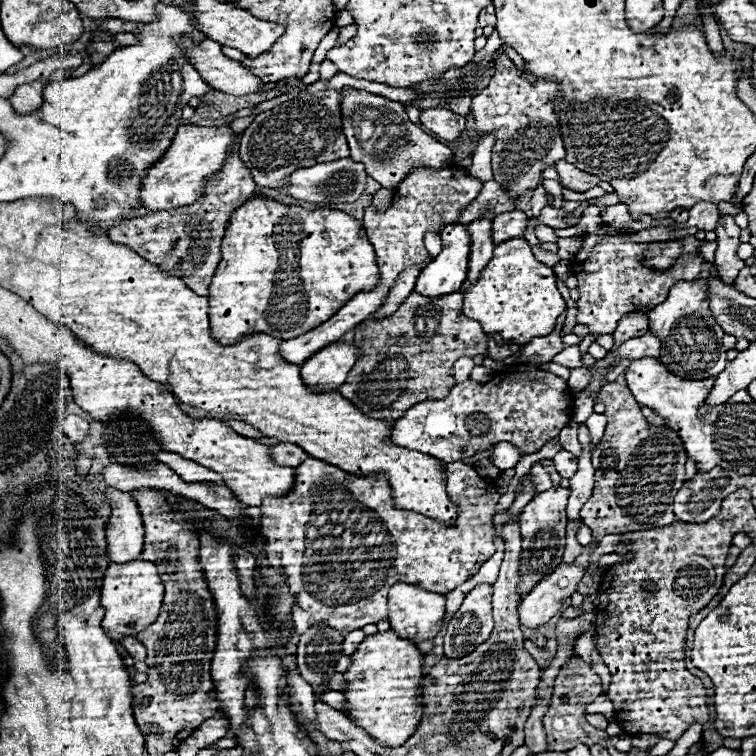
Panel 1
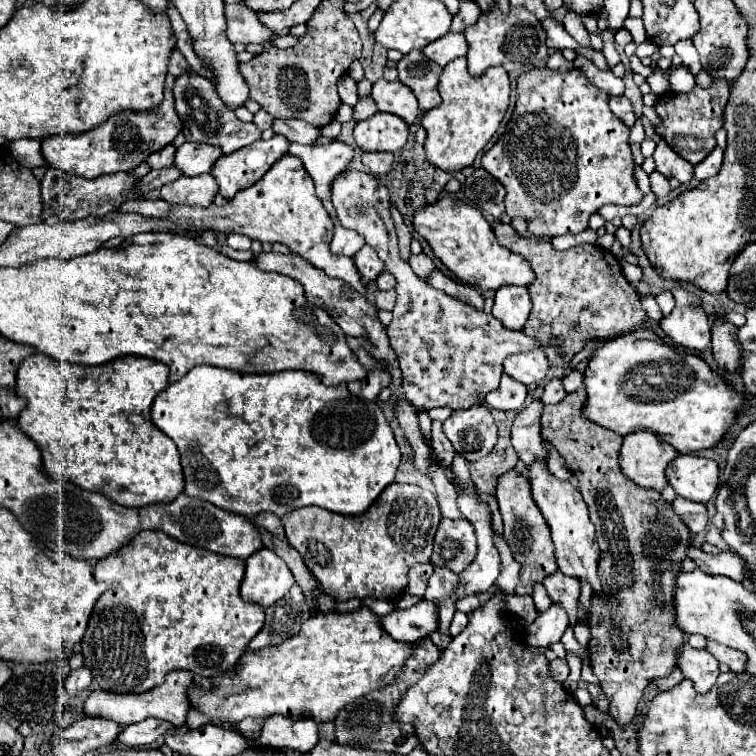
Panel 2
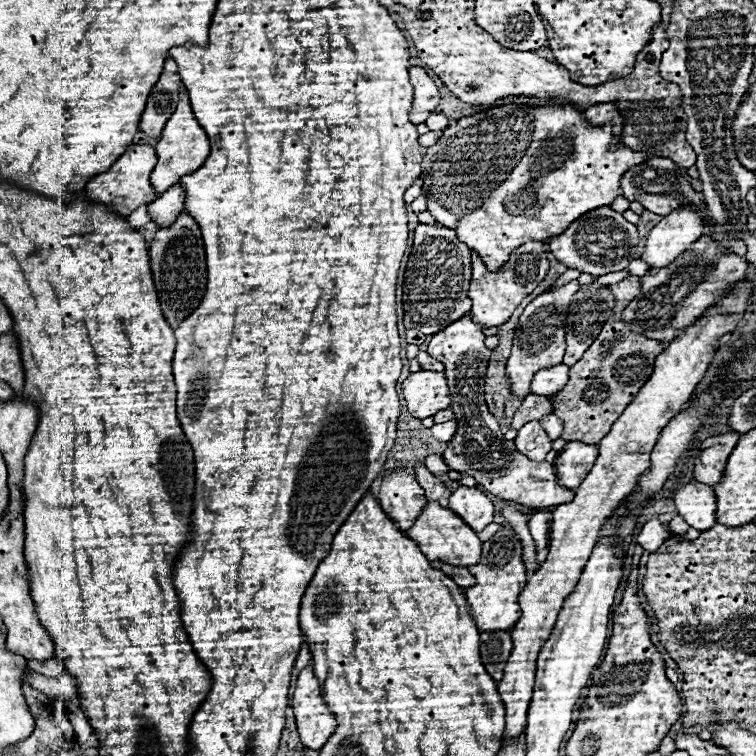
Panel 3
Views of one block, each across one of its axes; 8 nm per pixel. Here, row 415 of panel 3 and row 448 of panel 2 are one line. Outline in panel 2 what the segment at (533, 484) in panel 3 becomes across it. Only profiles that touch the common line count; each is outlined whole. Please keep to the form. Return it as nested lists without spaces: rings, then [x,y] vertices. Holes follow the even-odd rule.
[[[476,404],[468,410],[456,410],[448,420],[444,420],[444,434],[450,438],[456,454],[466,458],[468,462],[476,462],[484,458],[496,444],[496,424],[490,410],[484,404]]]

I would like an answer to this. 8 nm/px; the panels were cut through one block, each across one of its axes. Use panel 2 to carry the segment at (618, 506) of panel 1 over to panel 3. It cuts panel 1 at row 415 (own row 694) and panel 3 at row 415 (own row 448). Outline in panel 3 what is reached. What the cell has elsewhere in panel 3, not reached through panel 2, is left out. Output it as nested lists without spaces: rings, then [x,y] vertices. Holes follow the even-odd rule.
[[[630,276],[610,290],[616,296],[616,310],[610,320],[604,324],[598,340],[584,352],[582,360],[578,360],[570,368],[570,380],[564,390],[550,396],[554,406],[554,414],[564,422],[564,440],[578,440],[584,444],[598,444],[610,430],[610,426],[618,420],[622,410],[634,400],[634,394],[648,382],[654,370],[654,358],[664,350],[664,344],[644,334],[636,334],[630,330],[628,322],[622,320],[622,310],[634,300],[640,292],[640,278]]]

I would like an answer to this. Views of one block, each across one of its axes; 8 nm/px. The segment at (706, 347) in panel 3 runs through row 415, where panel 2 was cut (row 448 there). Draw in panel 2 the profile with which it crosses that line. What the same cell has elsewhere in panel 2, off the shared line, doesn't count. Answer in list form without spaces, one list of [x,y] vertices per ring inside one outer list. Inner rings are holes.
[[[640,430],[624,438],[620,448],[620,468],[622,474],[638,486],[662,490],[668,484],[666,464],[676,456],[678,452],[664,440],[658,440],[654,432]]]

